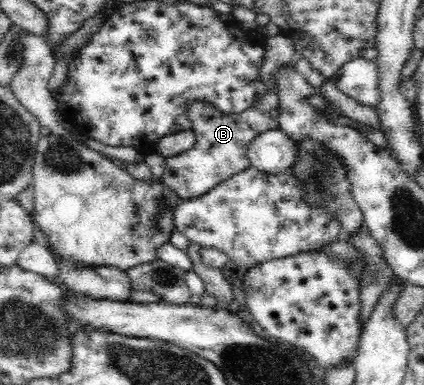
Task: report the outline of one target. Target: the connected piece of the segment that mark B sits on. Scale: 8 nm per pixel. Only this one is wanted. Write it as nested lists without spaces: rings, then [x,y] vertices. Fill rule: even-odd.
[[[262,89],[253,101],[253,105],[241,114],[224,114],[206,102],[192,102],[188,106],[187,115],[192,124],[195,143],[181,155],[165,159],[166,166],[161,177],[165,186],[176,192],[181,200],[201,197],[218,183],[250,167],[247,157],[249,144],[260,133],[278,128],[276,91]]]

